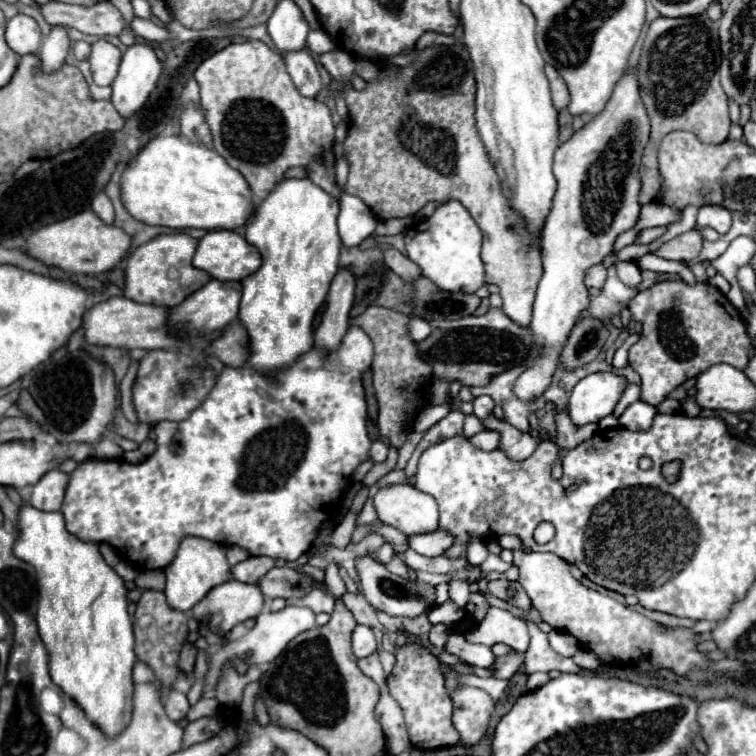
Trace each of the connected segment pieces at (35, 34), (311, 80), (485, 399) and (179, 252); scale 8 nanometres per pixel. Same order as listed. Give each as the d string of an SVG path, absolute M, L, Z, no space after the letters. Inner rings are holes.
M16 14L14 18L8 20L6 42L20 56L36 54L40 48L40 42L42 42L42 34L40 34L40 28L34 22L34 18L30 18L26 14Z
M304 50L290 52L288 56L284 56L284 62L286 62L292 82L296 84L302 96L314 98L322 90L322 78L318 74L318 66L308 52Z
M478 396L474 398L472 404L474 404L474 416L478 416L480 420L484 420L494 408L494 400L490 396Z
M162 234L150 240L148 244L138 246L126 262L124 296L142 304L154 304L164 308L178 306L184 298L188 298L192 292L196 292L210 280L206 272L192 268L194 250L196 240L188 234Z

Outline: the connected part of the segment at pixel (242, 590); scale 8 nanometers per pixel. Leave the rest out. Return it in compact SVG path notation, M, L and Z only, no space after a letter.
M228 580L204 600L200 600L190 614L200 622L202 618L208 618L208 626L214 634L224 636L228 634L236 624L256 618L262 610L262 592L258 586L252 584L240 584L238 580Z

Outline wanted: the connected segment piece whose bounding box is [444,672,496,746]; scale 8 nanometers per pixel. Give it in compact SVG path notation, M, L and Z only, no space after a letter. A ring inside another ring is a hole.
M456 672L444 674L444 680L454 704L452 724L460 734L458 746L474 746L486 734L496 702L484 690L462 684Z

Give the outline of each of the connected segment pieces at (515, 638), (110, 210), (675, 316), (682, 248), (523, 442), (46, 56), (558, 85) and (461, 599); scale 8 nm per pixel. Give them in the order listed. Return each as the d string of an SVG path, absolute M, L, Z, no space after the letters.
M491 606L484 620L480 622L480 628L476 628L476 632L468 632L466 640L472 644L486 644L486 646L492 646L502 640L502 644L514 646L514 650L524 652L528 648L526 620L518 620L512 612Z
M100 190L94 200L92 200L92 210L106 222L106 224L112 224L114 222L114 206L110 202L110 198L106 196L104 190Z
M684 280L660 282L648 290L638 292L626 306L632 314L632 322L642 326L640 340L632 346L628 362L642 378L640 400L652 406L658 406L676 386L680 386L688 378L694 378L696 374L704 372L714 364L726 362L738 370L742 370L748 364L748 352L754 348L754 340L748 334L746 322L740 316L740 312L728 302L728 298L708 282L696 282L696 284L686 284Z
M692 230L692 232L680 234L676 240L662 244L654 254L662 256L666 260L692 260L698 256L700 248L702 248L700 234L696 230Z
M490 414L483 421L483 425L486 429L501 432L498 448L504 450L504 452L508 452L508 456L512 460L524 460L524 458L528 458L536 450L536 446L538 446L536 440L528 432L520 432L520 430L512 428L512 425L497 419L493 414Z
M54 26L50 34L44 38L42 48L38 52L44 72L56 72L66 62L68 50L70 50L68 30L64 26Z
M550 64L546 66L546 76L550 82L550 92L552 92L552 104L556 110L562 110L568 106L568 88L566 84L562 84L562 76L556 72L556 68L552 68Z
M452 578L448 580L448 594L450 594L450 600L464 608L468 604L468 596L470 596L470 586L466 580L458 580L458 578Z

